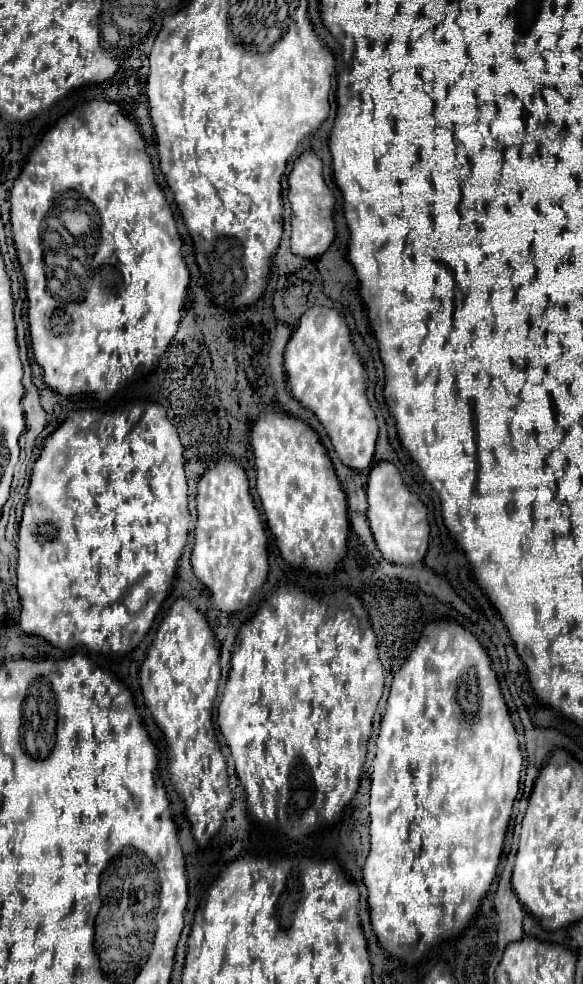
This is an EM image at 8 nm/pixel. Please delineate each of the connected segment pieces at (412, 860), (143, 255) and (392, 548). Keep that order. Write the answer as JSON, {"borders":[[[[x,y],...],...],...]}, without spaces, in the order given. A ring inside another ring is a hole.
{"borders":[[[[445,619],[431,621],[423,629],[419,641],[415,643],[411,655],[405,659],[401,669],[393,677],[393,685],[389,691],[387,699],[387,711],[381,719],[381,729],[377,737],[377,753],[375,753],[375,763],[373,763],[373,773],[371,773],[371,791],[369,791],[369,815],[371,815],[371,851],[369,857],[363,865],[363,881],[369,891],[369,911],[373,919],[373,931],[379,937],[379,943],[391,953],[403,959],[407,965],[417,963],[427,947],[443,941],[443,939],[453,939],[457,937],[463,927],[469,925],[473,913],[479,909],[481,897],[489,891],[489,885],[493,883],[497,875],[497,863],[499,855],[503,851],[503,839],[507,831],[507,823],[513,811],[513,801],[519,791],[519,773],[521,773],[523,757],[519,751],[515,727],[511,723],[511,715],[507,711],[505,699],[499,689],[497,675],[491,669],[491,661],[487,651],[481,647],[477,637],[469,631],[465,631],[463,625],[451,623]]],[[[93,99],[81,107],[75,107],[35,145],[13,185],[9,203],[13,241],[27,283],[31,343],[35,359],[43,367],[45,383],[63,397],[97,393],[99,399],[109,399],[135,377],[137,369],[147,371],[161,359],[169,347],[169,341],[177,333],[177,321],[181,319],[189,285],[189,271],[181,255],[183,243],[167,197],[157,185],[145,137],[137,125],[111,101]],[[63,191],[67,191],[67,199],[75,199],[75,191],[83,195],[83,199],[77,201],[79,211],[99,211],[99,255],[95,255],[95,275],[91,275],[91,283],[87,283],[87,299],[83,299],[83,303],[55,307],[55,299],[43,291],[39,223],[43,223],[43,215],[47,215],[47,211],[57,211],[51,203],[55,203],[55,195],[63,199]]],[[[377,461],[371,467],[367,481],[367,499],[369,511],[367,519],[375,537],[375,543],[383,557],[391,563],[413,565],[421,563],[427,553],[427,507],[425,503],[405,485],[399,469],[391,461]]]]}

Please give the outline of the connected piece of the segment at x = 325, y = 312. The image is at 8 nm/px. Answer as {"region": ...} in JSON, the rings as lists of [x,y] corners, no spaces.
{"region":[[[319,305],[305,311],[285,347],[285,371],[291,395],[317,415],[341,463],[359,471],[371,467],[379,433],[377,419],[367,399],[367,369],[355,349],[345,317]]]}

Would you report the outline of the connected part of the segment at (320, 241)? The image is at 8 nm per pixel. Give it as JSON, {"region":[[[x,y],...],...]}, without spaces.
{"region":[[[313,151],[301,153],[293,165],[287,183],[287,197],[291,203],[291,251],[307,259],[319,257],[331,247],[335,239],[335,197],[323,181],[321,157]]]}

